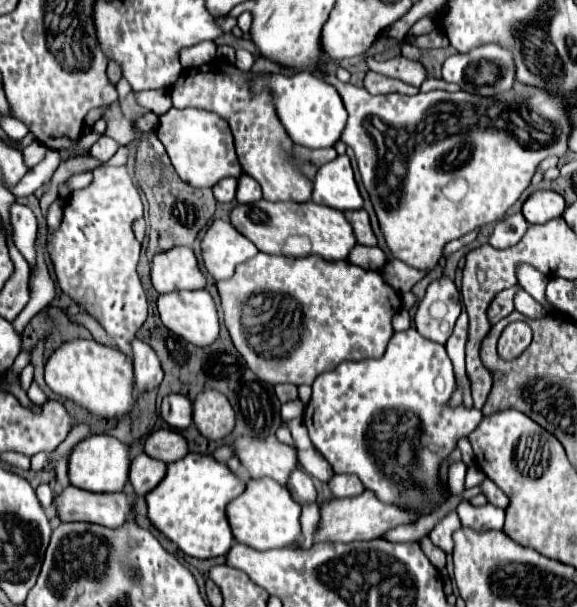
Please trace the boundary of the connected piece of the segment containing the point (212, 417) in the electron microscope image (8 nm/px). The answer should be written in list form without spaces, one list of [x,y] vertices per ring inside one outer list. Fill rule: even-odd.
[[[206,390],[194,400],[194,424],[208,440],[222,440],[234,430],[236,412],[216,390]]]

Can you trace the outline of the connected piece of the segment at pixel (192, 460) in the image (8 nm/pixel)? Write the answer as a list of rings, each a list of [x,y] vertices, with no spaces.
[[[190,452],[182,460],[168,464],[164,480],[146,494],[148,518],[164,536],[178,544],[184,554],[194,558],[224,556],[234,544],[226,506],[242,492],[244,480],[238,478],[224,462],[218,462],[210,454]]]

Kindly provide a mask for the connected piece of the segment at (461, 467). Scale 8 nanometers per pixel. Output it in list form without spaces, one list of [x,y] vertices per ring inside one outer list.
[[[462,462],[462,464],[454,464],[450,468],[450,474],[448,474],[448,486],[452,490],[452,494],[462,494],[464,492],[464,480],[467,472],[467,466]]]

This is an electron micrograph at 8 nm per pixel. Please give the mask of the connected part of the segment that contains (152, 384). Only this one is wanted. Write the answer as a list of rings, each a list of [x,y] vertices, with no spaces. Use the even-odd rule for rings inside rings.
[[[134,338],[130,342],[132,346],[132,360],[134,360],[134,378],[136,378],[136,388],[140,392],[158,388],[162,382],[162,366],[160,360],[150,344],[146,344],[140,338]]]

